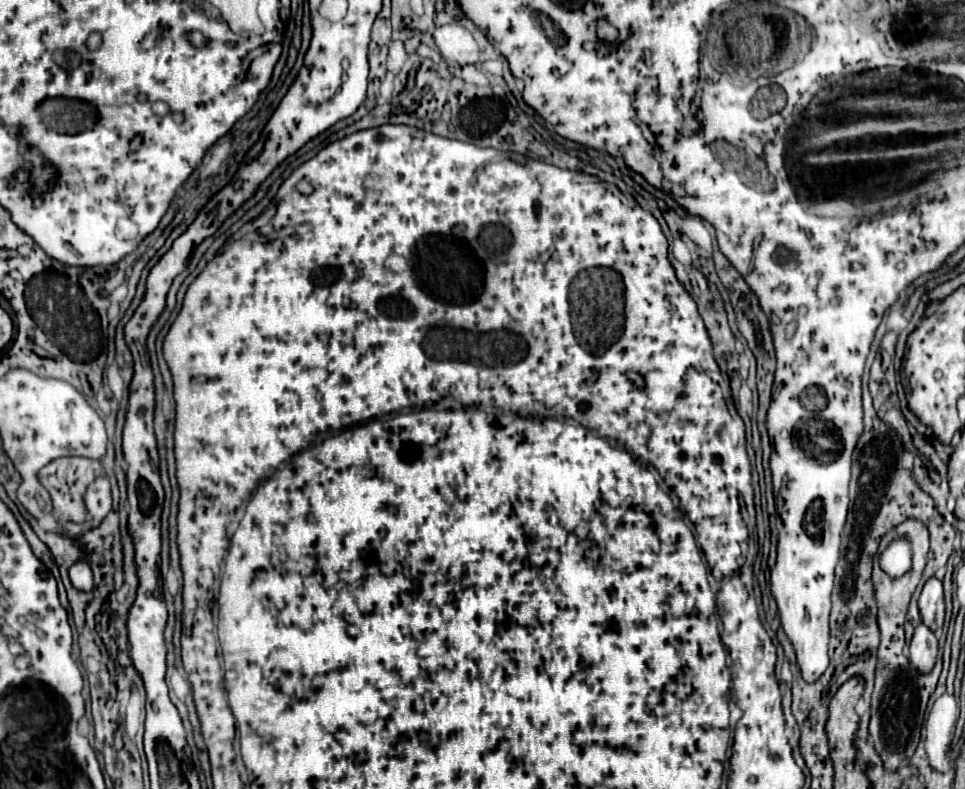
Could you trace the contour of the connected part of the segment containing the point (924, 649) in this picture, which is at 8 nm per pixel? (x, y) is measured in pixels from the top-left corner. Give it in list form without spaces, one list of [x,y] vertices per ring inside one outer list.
[[[921,623],[915,629],[909,651],[909,663],[917,669],[917,673],[929,673],[937,659],[937,637]]]

